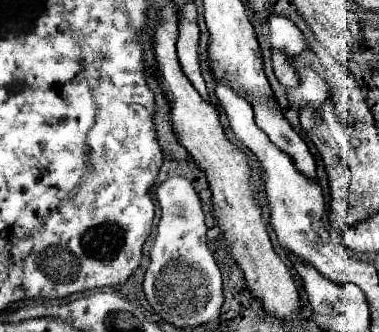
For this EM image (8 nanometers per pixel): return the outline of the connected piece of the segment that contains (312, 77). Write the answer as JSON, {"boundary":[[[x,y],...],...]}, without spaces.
{"boundary":[[[299,67],[297,73],[301,77],[301,83],[297,87],[287,89],[289,101],[299,109],[303,105],[313,105],[315,109],[321,109],[323,101],[329,97],[329,85],[309,67]]]}

